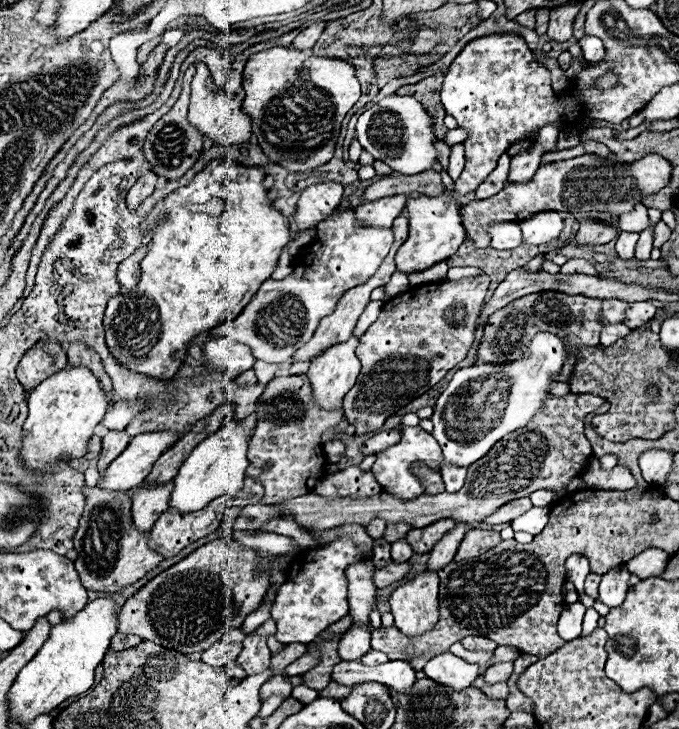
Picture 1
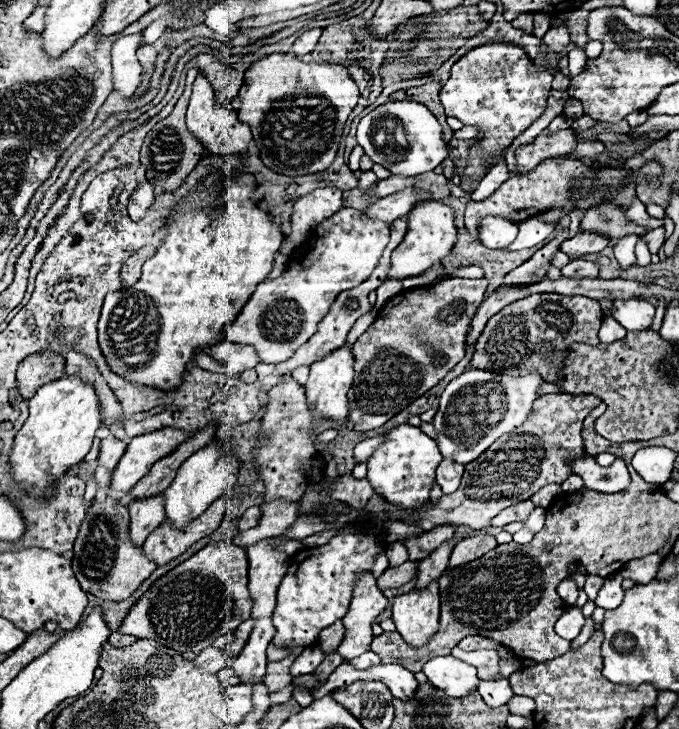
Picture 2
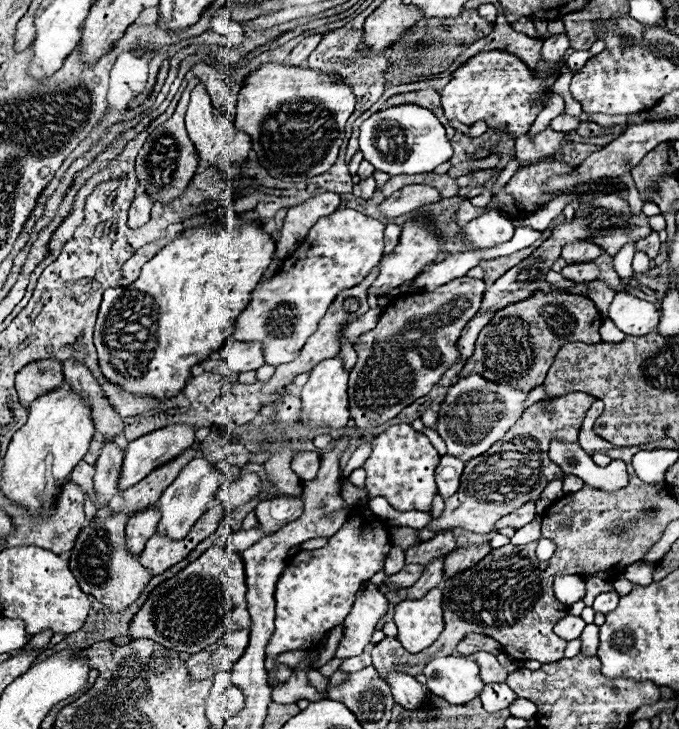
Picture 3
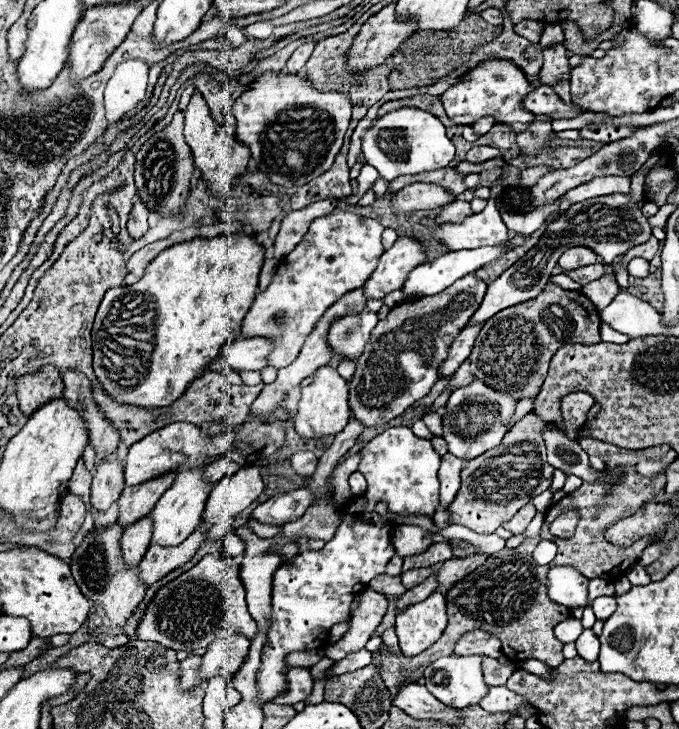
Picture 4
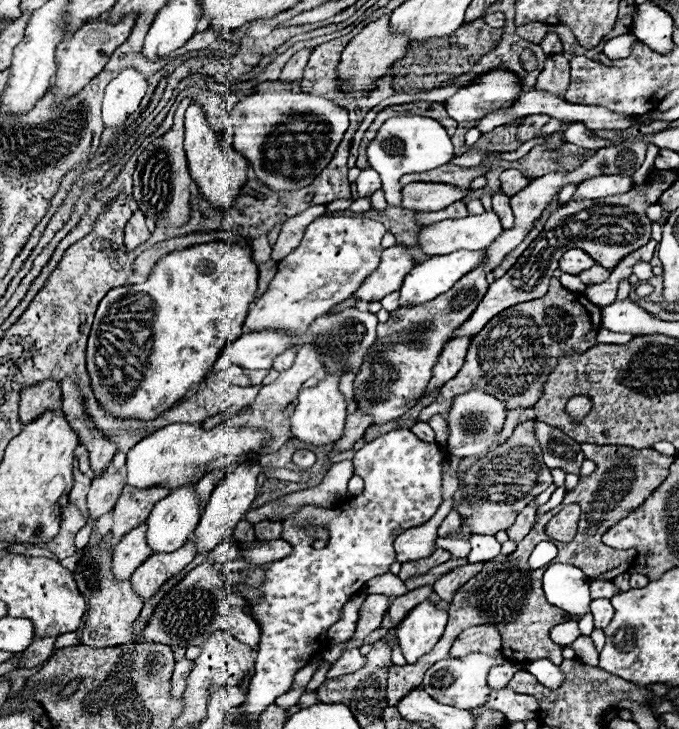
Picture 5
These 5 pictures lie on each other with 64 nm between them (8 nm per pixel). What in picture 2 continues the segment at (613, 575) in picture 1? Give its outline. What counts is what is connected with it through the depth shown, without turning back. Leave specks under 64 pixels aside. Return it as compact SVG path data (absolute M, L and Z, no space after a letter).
M616 572L612 576L608 576L604 580L604 586L600 588L598 592L598 598L594 600L594 604L598 608L604 608L604 610L614 610L618 608L618 604L622 602L622 596L624 596L624 590L622 590L622 574Z

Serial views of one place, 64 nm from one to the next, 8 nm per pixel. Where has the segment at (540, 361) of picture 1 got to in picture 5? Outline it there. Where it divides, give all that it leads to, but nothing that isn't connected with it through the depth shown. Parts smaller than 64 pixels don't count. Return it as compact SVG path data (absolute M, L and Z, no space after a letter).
M478 390L456 396L448 412L448 428L450 428L450 438L446 444L448 454L466 458L484 452L488 446L496 442L504 420L506 420L506 408L500 400L494 400L494 396L486 396L486 392L478 392Z

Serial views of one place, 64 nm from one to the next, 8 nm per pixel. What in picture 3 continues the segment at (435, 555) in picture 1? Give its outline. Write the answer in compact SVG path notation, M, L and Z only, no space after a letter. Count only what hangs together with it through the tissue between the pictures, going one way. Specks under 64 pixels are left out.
M438 558L434 562L430 562L426 566L426 572L422 574L422 578L412 588L408 588L406 598L408 600L418 600L418 598L426 596L426 592L436 588L442 582L442 564L444 564L444 558Z

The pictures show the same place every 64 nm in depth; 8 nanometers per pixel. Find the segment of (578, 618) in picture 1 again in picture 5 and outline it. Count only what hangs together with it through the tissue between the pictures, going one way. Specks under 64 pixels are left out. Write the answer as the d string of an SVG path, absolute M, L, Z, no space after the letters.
M568 620L566 624L558 624L550 630L552 642L560 646L570 646L578 636L580 636L580 630L578 630L578 624L574 624L574 620Z

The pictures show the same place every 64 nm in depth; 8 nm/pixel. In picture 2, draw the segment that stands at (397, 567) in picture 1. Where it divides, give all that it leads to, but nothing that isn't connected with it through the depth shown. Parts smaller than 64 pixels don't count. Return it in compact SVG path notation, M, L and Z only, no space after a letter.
M404 562L398 568L390 568L386 570L380 578L378 578L378 588L386 590L386 588L400 588L404 584L408 584L410 580L414 580L418 574L418 564L416 562Z

